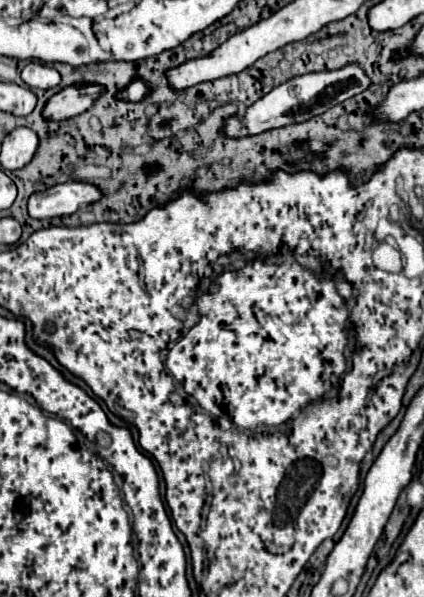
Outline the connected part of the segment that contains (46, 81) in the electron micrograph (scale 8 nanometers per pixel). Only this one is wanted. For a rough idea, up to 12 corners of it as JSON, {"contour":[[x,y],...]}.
{"contour":[[28,63],[20,77],[32,89],[50,89],[60,73],[44,63]]}

